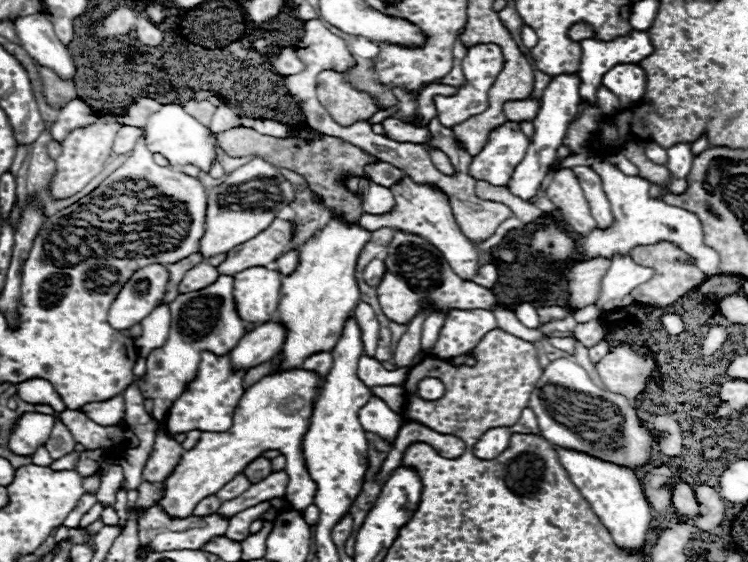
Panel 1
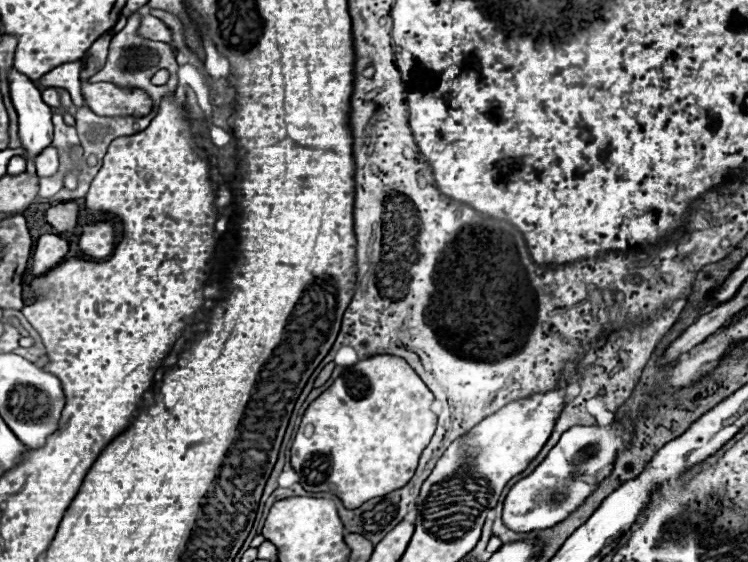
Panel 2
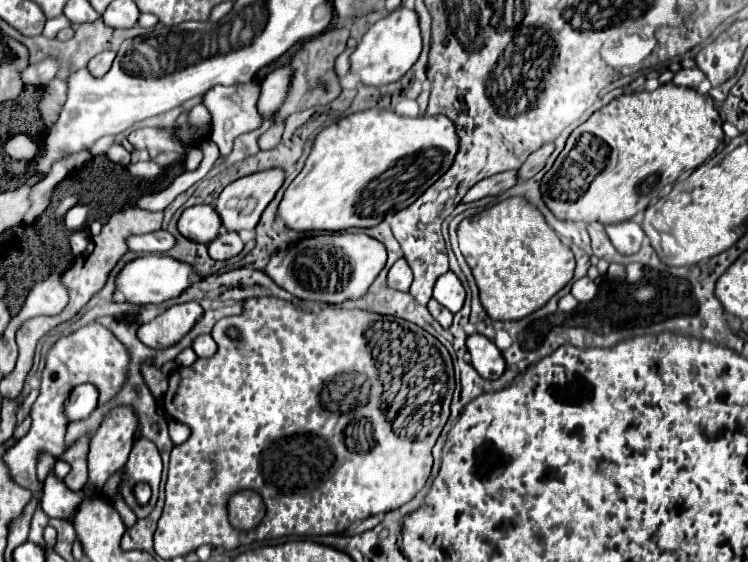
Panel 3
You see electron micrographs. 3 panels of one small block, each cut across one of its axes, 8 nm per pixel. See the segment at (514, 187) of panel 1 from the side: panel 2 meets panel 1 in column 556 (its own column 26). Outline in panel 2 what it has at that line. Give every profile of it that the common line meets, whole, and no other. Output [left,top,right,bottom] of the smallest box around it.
[8,66,52,160]

